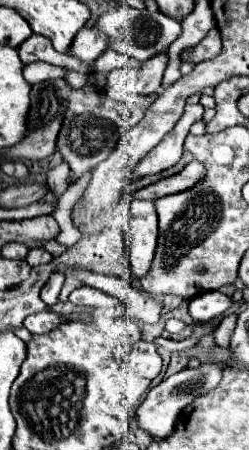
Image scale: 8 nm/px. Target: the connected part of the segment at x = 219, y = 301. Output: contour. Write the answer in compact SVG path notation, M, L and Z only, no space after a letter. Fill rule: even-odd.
M219 290L205 292L205 294L197 294L197 298L189 300L189 314L191 314L193 322L209 322L211 318L223 314L231 304L233 304L233 300Z

